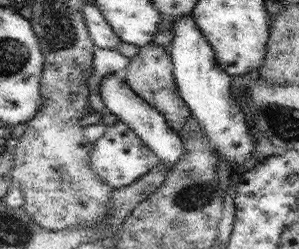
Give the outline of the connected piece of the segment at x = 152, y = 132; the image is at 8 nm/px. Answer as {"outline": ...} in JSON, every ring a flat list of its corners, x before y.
{"outline":[[113,72,104,76,100,81,100,97,102,97,102,101,105,103,108,111,118,116,120,121,126,123,128,127,131,127,132,131,156,153,159,161,164,162,168,166,168,171,176,166,176,162,184,154,184,143,182,143,179,133,172,131,172,127,168,125,166,117,162,113,148,102,145,102,137,93,134,93,134,90,127,84,125,78]]}

